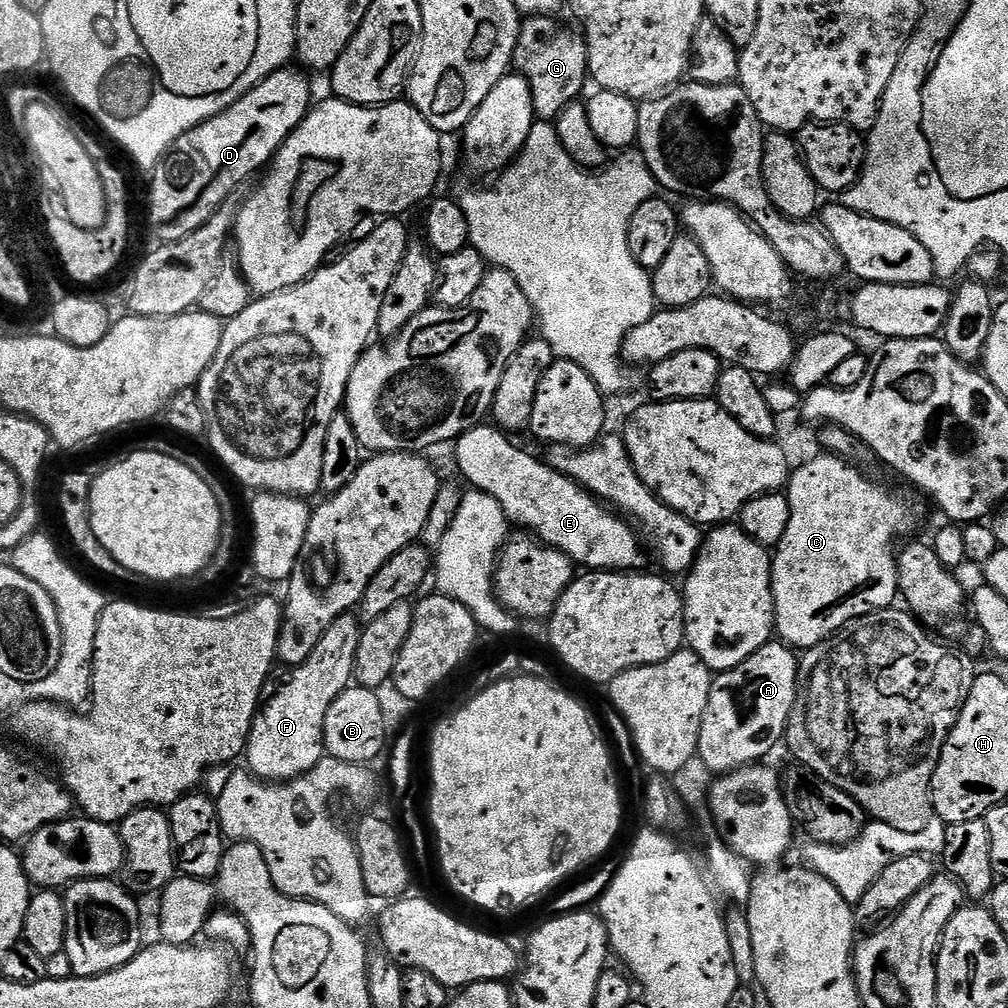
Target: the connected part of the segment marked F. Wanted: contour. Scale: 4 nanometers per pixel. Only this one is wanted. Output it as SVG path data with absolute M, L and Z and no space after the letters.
M345 614L334 618L322 634L318 646L306 658L306 662L295 665L292 672L276 689L267 693L266 699L261 703L252 729L248 735L248 747L246 749L247 767L253 776L269 782L287 782L296 780L299 776L305 776L318 762L323 760L324 750L324 723L326 722L326 710L334 706L334 698L338 698L349 688L354 680L354 654L358 654L358 642L360 641L361 621L355 615Z

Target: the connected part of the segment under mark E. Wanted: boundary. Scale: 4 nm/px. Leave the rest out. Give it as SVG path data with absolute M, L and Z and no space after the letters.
M481 426L472 428L462 434L454 442L456 448L456 464L460 472L469 480L471 487L478 492L490 494L502 506L517 529L536 537L542 544L556 548L562 554L572 559L573 565L584 570L607 570L610 572L630 572L643 569L646 552L642 547L641 537L637 529L623 515L617 514L611 507L605 506L597 500L591 492L575 484L571 478L564 476L551 463L531 456L524 448L519 448L501 429L495 426Z

